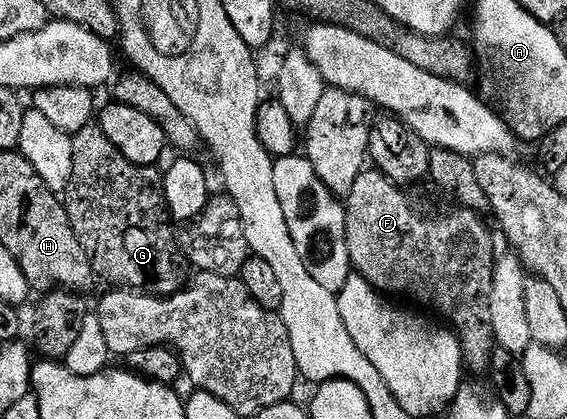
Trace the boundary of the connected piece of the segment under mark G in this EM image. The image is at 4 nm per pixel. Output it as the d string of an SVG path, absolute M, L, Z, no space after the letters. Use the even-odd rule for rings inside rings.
M100 123L83 126L83 130L72 133L72 138L73 173L63 203L75 230L75 238L79 238L79 246L83 246L85 259L93 267L94 273L100 279L102 276L109 286L124 286L154 296L170 296L180 292L190 275L190 265L187 260L185 265L185 260L177 249L177 236L173 233L169 203L165 200L164 175L155 166L148 168L127 162L127 158L115 150L111 138L103 134Z

